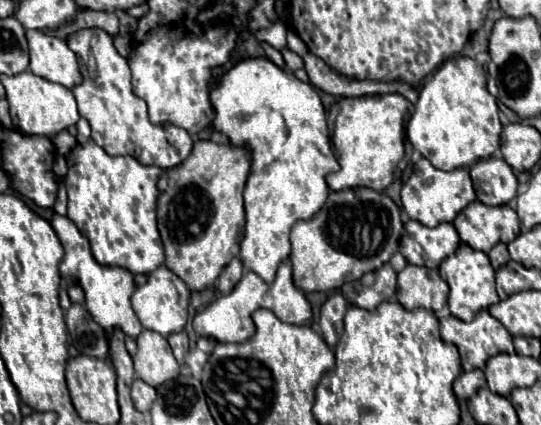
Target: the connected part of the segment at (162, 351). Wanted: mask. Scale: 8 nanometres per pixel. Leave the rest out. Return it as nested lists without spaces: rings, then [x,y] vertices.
[[[144,329],[136,341],[138,341],[138,353],[134,355],[136,377],[142,377],[152,387],[158,387],[164,381],[178,377],[180,367],[166,337]]]

